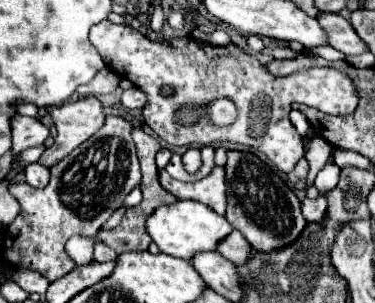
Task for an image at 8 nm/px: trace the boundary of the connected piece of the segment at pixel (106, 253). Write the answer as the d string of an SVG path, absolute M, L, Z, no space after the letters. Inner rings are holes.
M98 240L98 242L94 242L94 260L112 262L112 260L116 260L116 252L112 248L106 248L106 244L102 244Z

